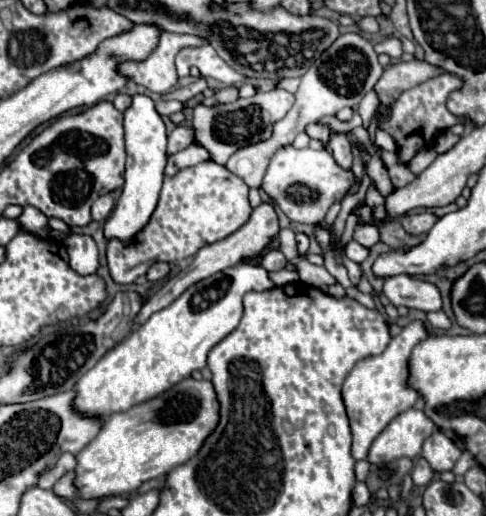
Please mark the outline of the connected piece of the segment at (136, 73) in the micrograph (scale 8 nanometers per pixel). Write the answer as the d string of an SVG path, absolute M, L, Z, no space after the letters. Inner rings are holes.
M159 33L159 45L151 51L151 55L143 61L121 61L119 75L135 81L155 93L167 93L175 87L178 75L175 68L175 55L183 47L199 47L205 39L197 39L195 35L177 35L177 33Z

